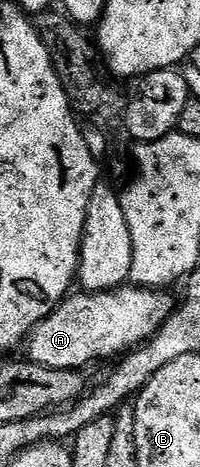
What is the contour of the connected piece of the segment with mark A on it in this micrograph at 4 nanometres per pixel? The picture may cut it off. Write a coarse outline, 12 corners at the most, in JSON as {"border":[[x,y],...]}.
{"border":[[69,293],[28,335],[31,361],[83,371],[155,337],[171,293]]}

